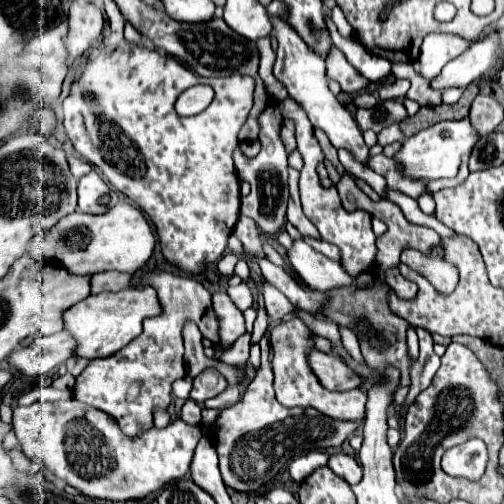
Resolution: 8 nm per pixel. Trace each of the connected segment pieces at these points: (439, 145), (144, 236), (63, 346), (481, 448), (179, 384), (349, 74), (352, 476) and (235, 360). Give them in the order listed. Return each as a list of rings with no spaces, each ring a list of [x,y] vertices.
[[[469,118],[463,120],[443,120],[437,122],[419,134],[407,138],[397,152],[395,160],[405,166],[405,174],[409,178],[421,178],[421,180],[435,180],[435,178],[455,178],[459,172],[459,166],[463,160],[467,160],[479,140],[477,128],[471,124]]]
[[[123,200],[113,210],[99,216],[77,210],[65,216],[51,232],[39,232],[29,242],[29,252],[37,260],[41,260],[41,254],[49,260],[55,258],[69,272],[75,274],[97,274],[107,270],[137,272],[149,262],[153,250],[155,250],[155,236],[151,224],[137,206]]]
[[[63,330],[51,336],[41,336],[31,346],[11,352],[9,362],[27,376],[41,376],[71,358],[75,348],[75,338]]]
[[[473,438],[461,446],[447,450],[443,456],[443,470],[451,476],[479,478],[487,468],[487,446],[479,438]]]
[[[183,376],[183,378],[175,380],[175,382],[173,382],[173,394],[175,394],[177,398],[183,398],[183,400],[187,400],[187,398],[189,398],[191,384],[193,384],[193,378],[189,378],[189,376]]]
[[[331,46],[327,58],[327,78],[333,78],[341,84],[341,90],[347,94],[357,94],[359,90],[369,86],[369,80],[365,80],[345,58],[345,54],[337,48]]]
[[[335,454],[327,460],[327,466],[337,474],[341,476],[343,480],[347,480],[349,484],[357,484],[363,476],[363,470],[361,466],[355,462],[353,456],[347,456],[347,454]]]
[[[249,332],[239,337],[231,344],[231,348],[221,350],[221,360],[225,364],[245,364],[249,360],[251,347],[251,335]]]

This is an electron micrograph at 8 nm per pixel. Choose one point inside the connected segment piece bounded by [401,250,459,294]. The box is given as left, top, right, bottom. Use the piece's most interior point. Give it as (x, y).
(444, 276)

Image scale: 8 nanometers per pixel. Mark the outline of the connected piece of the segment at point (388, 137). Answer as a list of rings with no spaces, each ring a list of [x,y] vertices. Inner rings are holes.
[[[393,122],[389,128],[381,130],[381,132],[377,134],[377,138],[379,138],[379,144],[381,144],[381,146],[387,146],[387,144],[393,144],[393,142],[403,142],[403,140],[405,140],[405,134],[401,132],[399,122]]]

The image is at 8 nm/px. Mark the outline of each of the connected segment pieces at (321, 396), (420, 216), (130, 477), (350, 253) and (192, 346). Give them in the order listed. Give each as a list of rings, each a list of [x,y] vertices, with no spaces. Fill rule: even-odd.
[[[299,318],[287,322],[279,322],[269,332],[269,342],[273,346],[273,374],[275,374],[275,394],[277,400],[285,406],[313,406],[321,414],[329,414],[331,418],[341,420],[361,420],[365,416],[365,402],[367,393],[360,389],[353,389],[346,392],[329,392],[321,386],[317,376],[313,374],[309,366],[309,352],[315,348],[315,332]]]
[[[387,188],[387,198],[389,198],[391,202],[395,202],[395,204],[403,210],[403,214],[405,214],[405,218],[407,218],[409,222],[428,226],[434,229],[441,238],[455,235],[453,230],[440,223],[434,216],[423,214],[423,212],[419,210],[419,206],[417,206],[417,200],[413,200],[413,198],[409,198],[409,196],[401,194],[401,192],[393,192],[393,190],[389,190],[389,188]]]
[[[39,400],[31,406],[17,406],[13,410],[13,430],[25,456],[39,460],[51,474],[81,494],[99,500],[143,500],[167,482],[187,476],[201,438],[201,428],[189,426],[181,418],[165,428],[153,426],[131,438],[119,430],[113,416],[75,400]]]
[[[287,98],[281,102],[281,114],[283,114],[283,118],[295,122],[297,148],[305,160],[305,166],[301,170],[301,180],[299,180],[301,204],[303,204],[305,216],[315,224],[315,228],[321,232],[321,238],[325,242],[339,246],[341,264],[345,266],[345,272],[357,276],[357,274],[365,272],[367,268],[373,268],[373,264],[375,264],[375,234],[371,230],[371,214],[365,210],[347,212],[341,206],[337,188],[323,188],[321,186],[321,180],[317,176],[317,164],[325,160],[325,154],[323,154],[323,150],[321,150],[321,146],[313,134],[313,126],[311,126],[309,118],[305,116],[305,110],[301,106],[297,106],[297,102],[293,98]]]
[[[187,322],[183,330],[183,338],[185,338],[185,368],[187,374],[195,378],[199,372],[213,366],[213,360],[203,354],[203,344],[201,344],[203,336],[193,322]]]

